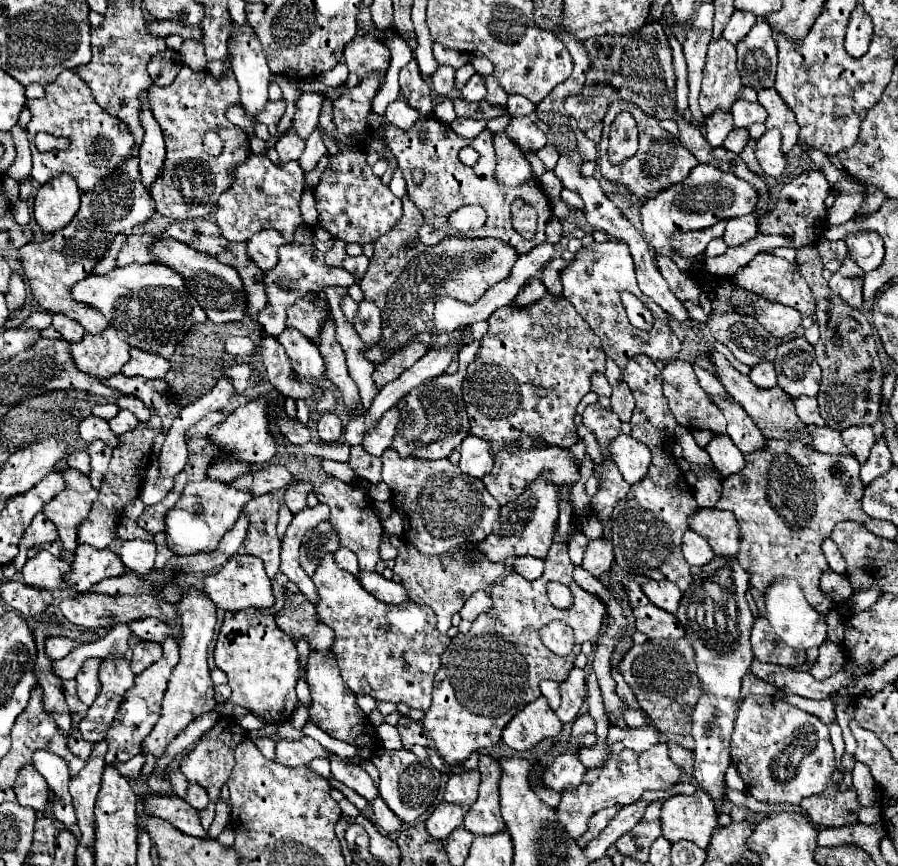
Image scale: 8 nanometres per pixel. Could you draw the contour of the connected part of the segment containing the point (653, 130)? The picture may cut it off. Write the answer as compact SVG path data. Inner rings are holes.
M616 100L612 102L612 106L606 110L606 116L604 116L604 130L602 130L602 140L598 144L598 166L600 166L600 172L606 180L614 182L614 184L620 184L624 186L632 196L636 196L638 200L646 198L648 194L654 194L654 192L662 192L674 184L680 184L694 166L698 166L698 160L678 142L678 138L674 138L670 132L662 130L662 126L658 124L656 118L644 114L638 106L626 102L626 100ZM618 112L632 112L632 116L636 118L636 124L638 124L638 130L640 130L640 146L638 146L638 152L624 160L620 166L612 166L608 162L608 156L604 156L604 146L606 146L606 138L608 138L608 128L610 128L610 122L614 120L614 116Z

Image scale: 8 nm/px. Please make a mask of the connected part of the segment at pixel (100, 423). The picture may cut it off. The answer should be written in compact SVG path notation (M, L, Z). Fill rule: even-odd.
M88 416L82 424L80 424L80 436L86 440L86 442L94 442L94 440L102 440L106 442L110 448L116 448L118 446L118 436L110 430L108 422L102 420L102 418L96 418L96 416Z

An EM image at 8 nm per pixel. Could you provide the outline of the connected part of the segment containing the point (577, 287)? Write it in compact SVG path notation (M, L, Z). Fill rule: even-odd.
M608 240L604 244L590 244L582 248L574 262L564 268L562 272L562 284L564 284L564 298L576 308L576 312L590 324L596 336L602 340L602 348L608 358L612 358L620 368L626 366L626 358L632 358L636 354L646 354L652 360L672 360L680 352L680 340L670 328L670 316L650 298L642 294L636 282L634 274L634 260L626 246L626 242ZM620 292L632 292L646 308L650 308L654 316L654 326L650 330L638 330L630 324L626 318L626 310L620 300Z

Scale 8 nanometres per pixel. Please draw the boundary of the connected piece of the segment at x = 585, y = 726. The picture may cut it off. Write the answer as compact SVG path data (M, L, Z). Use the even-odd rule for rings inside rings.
M582 714L582 716L578 716L578 720L574 722L572 728L578 732L578 738L582 738L584 734L594 732L594 720L590 714Z

